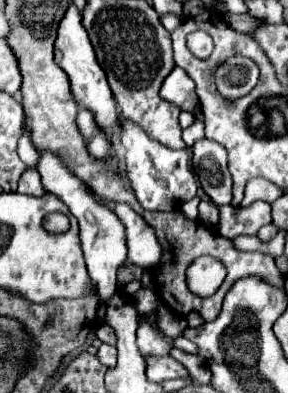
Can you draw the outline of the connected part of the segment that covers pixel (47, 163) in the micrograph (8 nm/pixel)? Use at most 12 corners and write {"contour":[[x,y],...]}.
{"contour":[[49,150],[35,170],[79,220],[103,302],[127,260],[125,226]]}

